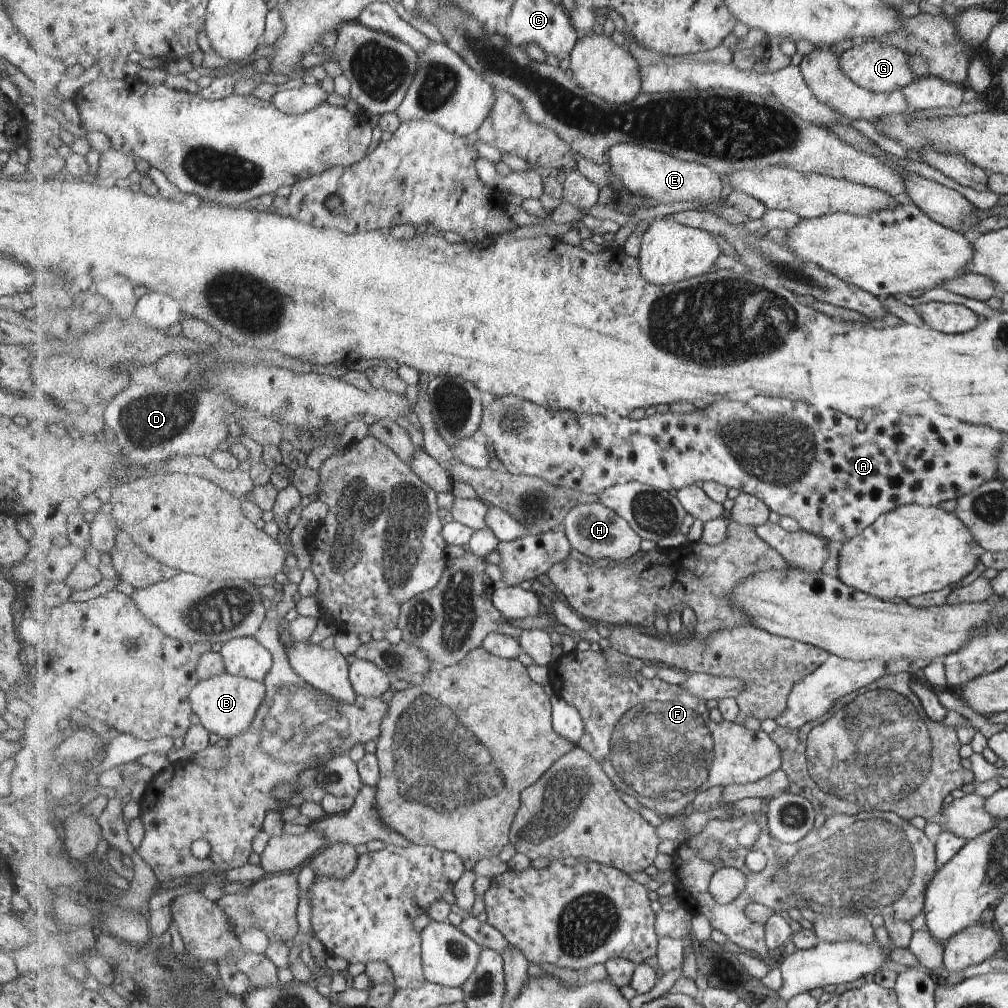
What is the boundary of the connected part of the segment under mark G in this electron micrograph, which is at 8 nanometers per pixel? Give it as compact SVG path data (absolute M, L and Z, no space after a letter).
M877 40L857 41L850 49L841 54L841 66L847 76L866 89L888 93L903 88L913 80L911 70L907 66L907 54L894 45L881 46Z

